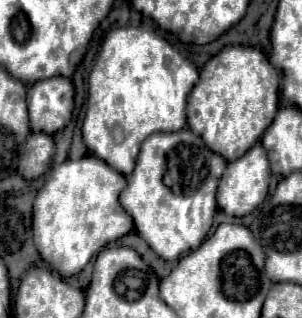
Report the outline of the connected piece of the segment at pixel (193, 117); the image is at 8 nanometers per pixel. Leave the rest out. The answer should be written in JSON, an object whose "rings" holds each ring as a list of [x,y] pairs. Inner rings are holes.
{"rings":[[[226,46],[200,70],[200,82],[194,86],[188,98],[188,126],[198,134],[204,144],[218,152],[222,158],[236,160],[244,156],[272,124],[278,110],[278,70],[268,62],[268,58],[258,48],[250,46]]]}

